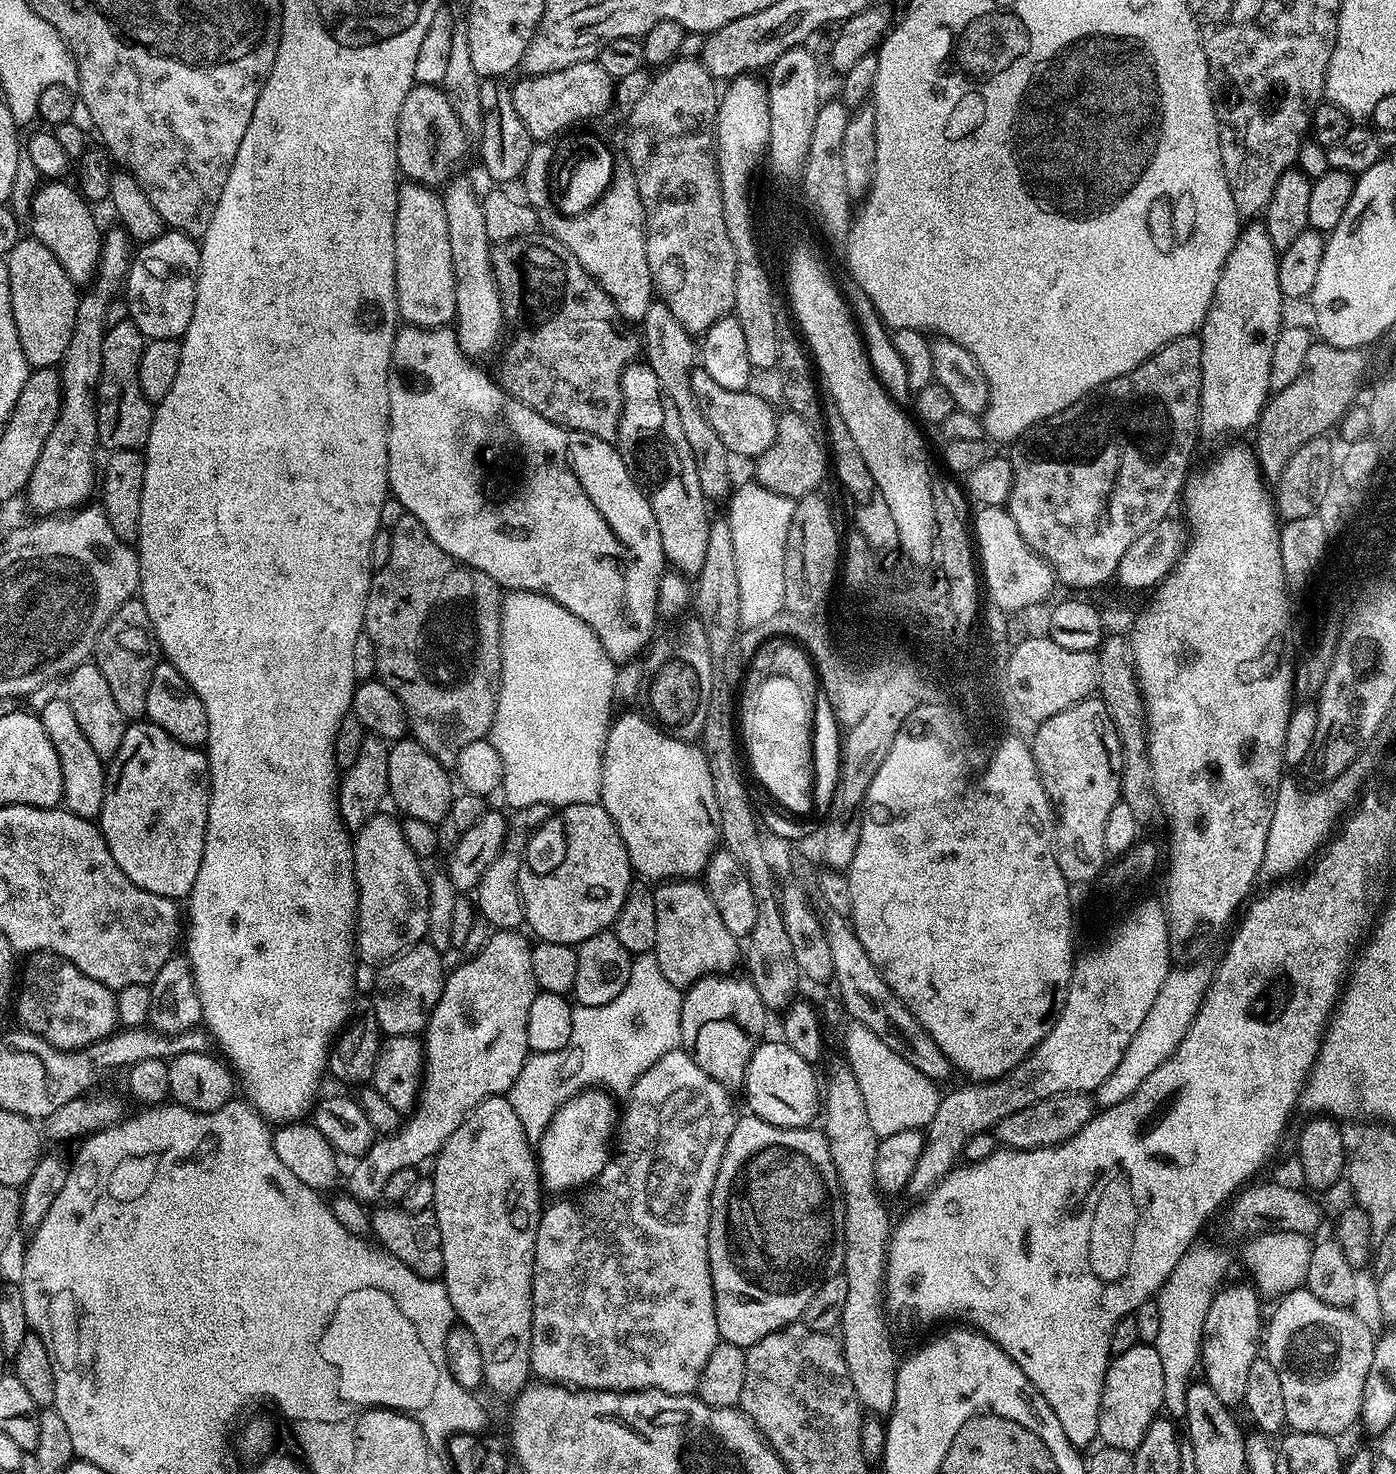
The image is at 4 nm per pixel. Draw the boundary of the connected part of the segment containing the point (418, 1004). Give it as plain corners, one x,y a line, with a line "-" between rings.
431,942
407,948
379,969
372,984
371,1015
375,1016
381,1033
390,1036
416,1036
428,1027
428,1019
442,998
446,979
445,957

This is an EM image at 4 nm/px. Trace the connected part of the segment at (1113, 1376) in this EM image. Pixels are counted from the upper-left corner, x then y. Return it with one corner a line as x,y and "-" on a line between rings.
1141,1342
1134,1345
1126,1354
1112,1356
1106,1374
1104,1375
1104,1385
1102,1386
1102,1398
1100,1399
1100,1409
1098,1410
1098,1440
1103,1447
1113,1448
1114,1450
1126,1450
1135,1453
1138,1446
1142,1446
1142,1438
1146,1430
1161,1415
1164,1408
1164,1391
1166,1390
1166,1377
1162,1375
1162,1358
1158,1358
1158,1350
1151,1343

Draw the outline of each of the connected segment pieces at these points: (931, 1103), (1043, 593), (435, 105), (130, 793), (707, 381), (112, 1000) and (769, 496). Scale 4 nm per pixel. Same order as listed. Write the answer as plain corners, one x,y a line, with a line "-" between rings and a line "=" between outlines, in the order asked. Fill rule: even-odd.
849,1023
844,1032
844,1052
848,1055
847,1067
862,1090
862,1102
866,1102
866,1114
870,1114
870,1126
878,1138
898,1134
902,1130
924,1130
934,1118
942,1095
937,1081
926,1078
926,1074
914,1070
910,1062
898,1058
878,1034
866,1030
866,1026
=
983,506
977,507
975,509
976,512
976,528
974,524
974,544
975,547
978,549
978,564
979,567
982,569
982,584
985,584
988,587
988,596
990,599
993,600
994,603
997,604
1000,608
1016,608
1012,610
1022,610
1018,608
1028,608
1031,604
1040,604
1043,602
1044,599
1047,598
1048,595
1052,592
1052,584
1054,585
1054,573
1052,567
1048,565
1048,561
1043,560
1037,552
1034,551
1030,545
1025,542
1022,538
1022,534
1018,534
1018,526
1014,522
1014,518
1003,508
986,508
=
416,84
412,87
410,94
406,94
406,102
402,102
402,110
398,114
397,169
403,175
405,172
408,175
405,177
409,181
417,184
443,185
453,175
452,167
464,156
464,139
466,139
464,128
450,102
447,101
443,89
435,84
=
151,722
129,723
122,746
118,746
106,768
98,827
106,838
106,846
110,846
110,854
114,854
114,862
122,866
122,874
126,874
134,886
177,902
187,897
194,878
198,878
198,866
202,866
209,795
208,758
199,747
178,742
=
698,366
692,371
692,392
699,402
700,409
703,410
703,416
717,431
720,446
729,455
758,458
773,444
777,434
778,416
777,413
774,414
773,405
769,401
758,397
749,390
726,390
724,386
714,382
702,366
=
34,952
27,957
24,973
18,976
14,1012
20,1015
25,1029
56,1048
78,1049
109,1037
117,1027
116,992
94,982
72,964
53,952
=
759,482
744,484
731,493
728,504
726,523
730,538
734,538
734,562
738,565
738,598
740,599
740,623
744,628
758,626
758,622
770,623
770,618
778,614
784,606
782,558
786,555
787,532
790,530
791,516
797,501
790,496
783,496
763,488

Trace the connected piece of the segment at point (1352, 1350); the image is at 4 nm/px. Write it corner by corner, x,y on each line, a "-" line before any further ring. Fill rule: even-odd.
1301,1286
1294,1289
1293,1292
1283,1293
1279,1297
1280,1300
1276,1304
1276,1309
1272,1312
1272,1317
1266,1320
1266,1335
1262,1340
1262,1348
1266,1351
1266,1358
1270,1362
1270,1366
1274,1366
1274,1371
1278,1374
1278,1379
1282,1381
1282,1398
1286,1402
1286,1418
1288,1419
1287,1427
1292,1432
1309,1432
1310,1434
1322,1434
1323,1436
1339,1437
1339,1432
1344,1432
1353,1423
1354,1425
1360,1419
1360,1407
1362,1406
1362,1390
1366,1386
1366,1374
1370,1374
1370,1361
1374,1359
1374,1346
1377,1337
1372,1336
1372,1332
1368,1329
1368,1324
1360,1316
1355,1316
1352,1310
1348,1308
1335,1308
1334,1306
1326,1306
1326,1302
1318,1302
1318,1298
1314,1298
1314,1294
1310,1294
1307,1287

